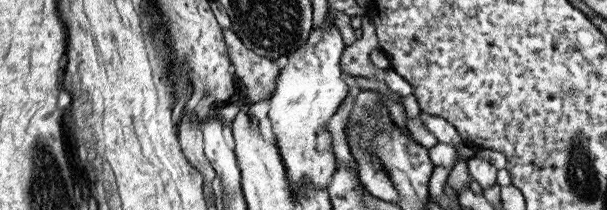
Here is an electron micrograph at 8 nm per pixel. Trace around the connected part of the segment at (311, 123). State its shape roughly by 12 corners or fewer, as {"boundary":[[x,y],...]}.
{"boundary":[[338,28],[288,56],[268,120],[294,192],[328,186],[348,96]]}

